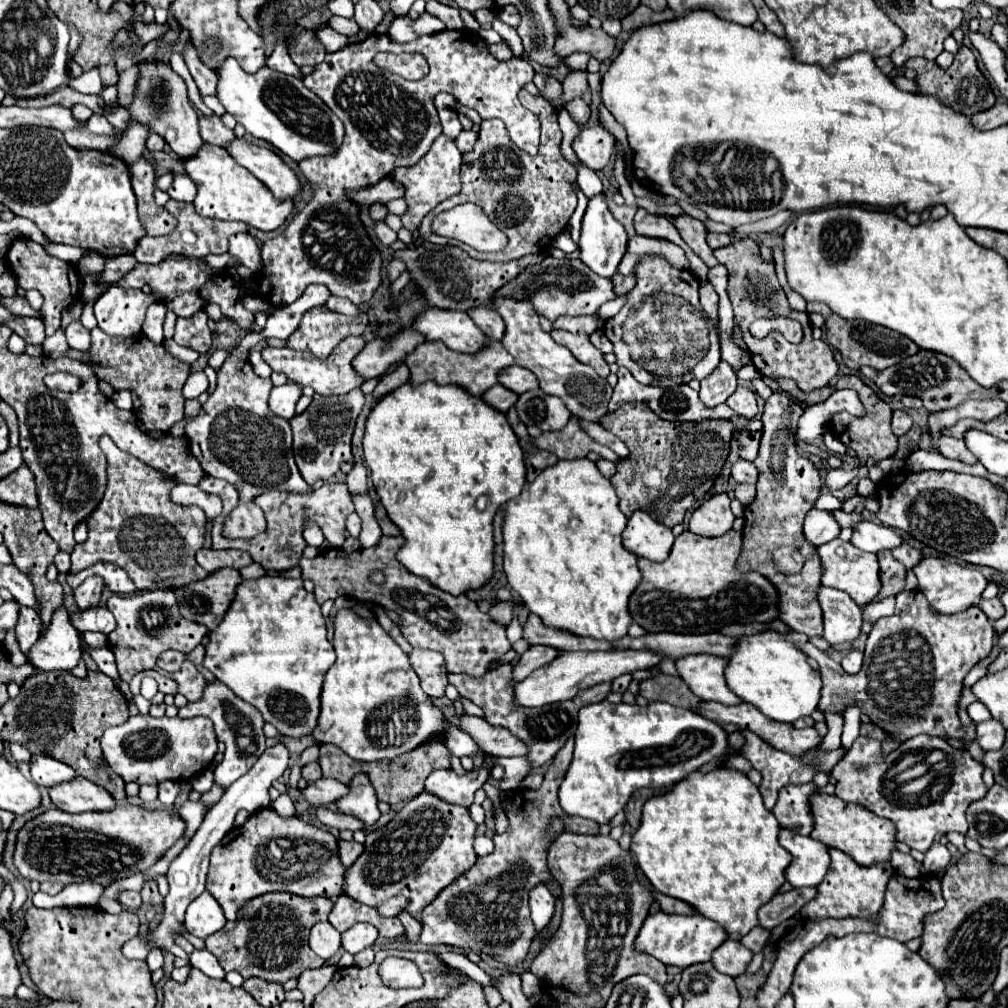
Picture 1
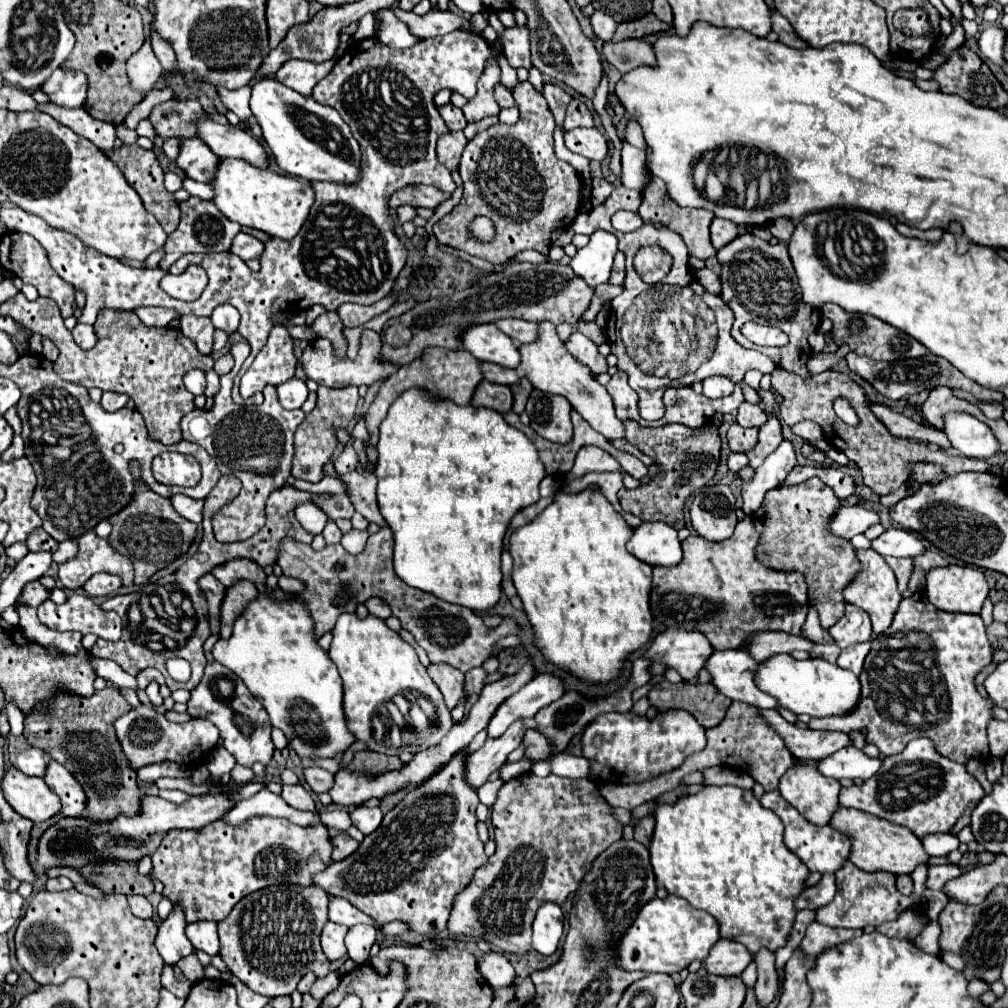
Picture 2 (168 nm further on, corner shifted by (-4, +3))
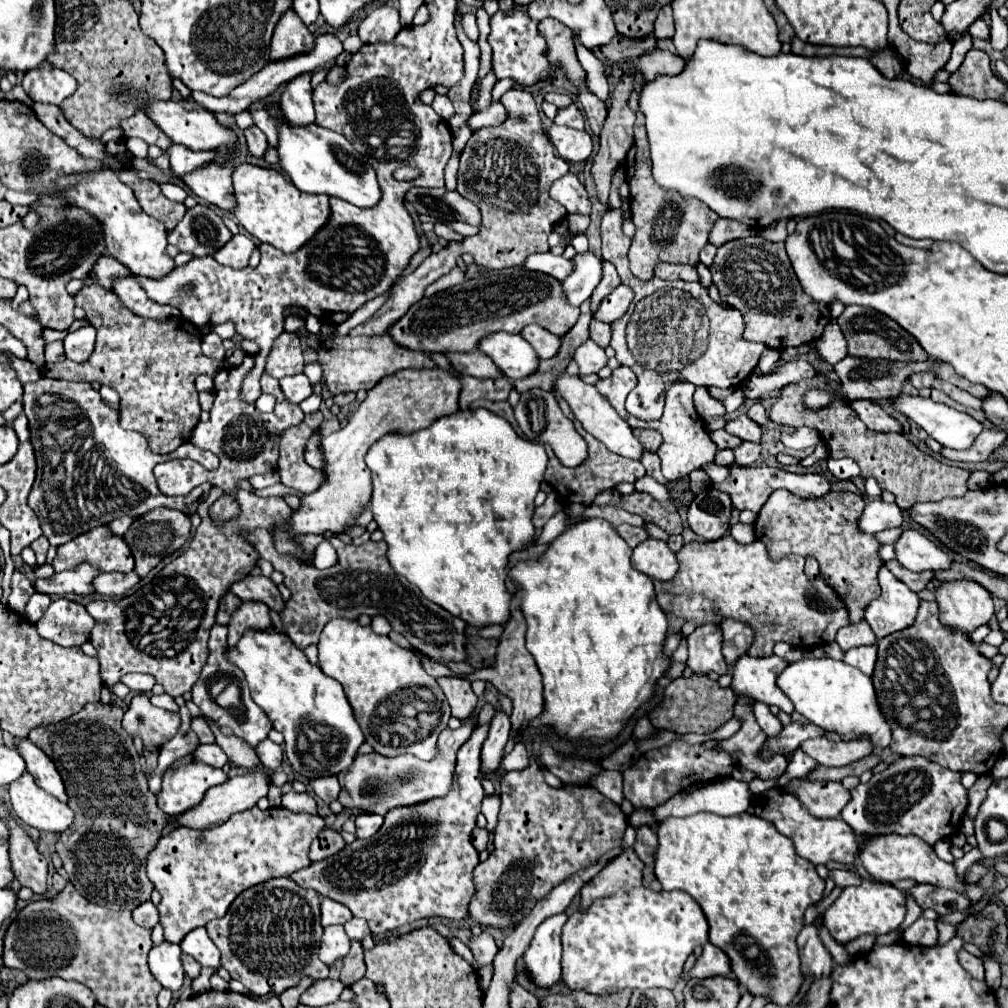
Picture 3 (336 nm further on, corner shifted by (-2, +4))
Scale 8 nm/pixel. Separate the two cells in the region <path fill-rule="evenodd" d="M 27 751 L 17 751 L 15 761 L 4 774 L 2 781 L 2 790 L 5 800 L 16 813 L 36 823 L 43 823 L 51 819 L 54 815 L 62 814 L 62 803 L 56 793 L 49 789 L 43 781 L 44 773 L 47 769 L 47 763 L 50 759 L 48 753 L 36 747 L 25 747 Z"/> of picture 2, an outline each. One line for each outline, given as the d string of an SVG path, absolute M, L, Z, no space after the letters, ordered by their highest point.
M25 747L27 751L17 751L15 761L11 766L24 773L24 775L44 777L47 769L47 763L50 759L48 753L36 747Z
M11 766L4 774L2 790L9 806L33 824L62 814L61 800L42 777L24 775Z

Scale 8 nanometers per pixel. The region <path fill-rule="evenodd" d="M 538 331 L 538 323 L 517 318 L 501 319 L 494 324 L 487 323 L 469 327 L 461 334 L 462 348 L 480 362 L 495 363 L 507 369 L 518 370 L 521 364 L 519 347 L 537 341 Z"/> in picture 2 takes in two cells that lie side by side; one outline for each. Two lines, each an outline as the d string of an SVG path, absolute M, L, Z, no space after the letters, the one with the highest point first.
M508 318L501 319L494 324L519 346L528 345L538 339L538 323L532 323L523 319Z
M493 323L469 327L461 334L461 340L462 348L480 362L515 370L521 364L520 346Z

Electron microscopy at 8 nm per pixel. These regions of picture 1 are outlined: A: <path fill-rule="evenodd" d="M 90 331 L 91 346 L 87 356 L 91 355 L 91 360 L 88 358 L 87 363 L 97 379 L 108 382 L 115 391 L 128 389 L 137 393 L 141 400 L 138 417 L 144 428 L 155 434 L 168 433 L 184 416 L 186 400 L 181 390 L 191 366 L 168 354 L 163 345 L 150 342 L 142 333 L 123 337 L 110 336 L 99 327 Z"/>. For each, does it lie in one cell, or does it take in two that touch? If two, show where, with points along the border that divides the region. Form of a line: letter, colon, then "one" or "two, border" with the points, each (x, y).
A: one

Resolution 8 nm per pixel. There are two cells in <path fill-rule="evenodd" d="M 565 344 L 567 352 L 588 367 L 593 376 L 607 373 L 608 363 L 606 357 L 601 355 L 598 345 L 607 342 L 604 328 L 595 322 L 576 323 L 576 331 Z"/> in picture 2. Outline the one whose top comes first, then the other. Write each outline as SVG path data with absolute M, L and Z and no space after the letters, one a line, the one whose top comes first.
M579 320L576 323L576 330L583 332L585 336L587 336L588 339L591 339L597 346L607 342L604 328L595 322L582 322L582 320Z
M578 330L572 333L571 338L565 344L567 352L588 367L593 376L607 373L608 363L606 357L601 355L597 344L588 339L583 332Z

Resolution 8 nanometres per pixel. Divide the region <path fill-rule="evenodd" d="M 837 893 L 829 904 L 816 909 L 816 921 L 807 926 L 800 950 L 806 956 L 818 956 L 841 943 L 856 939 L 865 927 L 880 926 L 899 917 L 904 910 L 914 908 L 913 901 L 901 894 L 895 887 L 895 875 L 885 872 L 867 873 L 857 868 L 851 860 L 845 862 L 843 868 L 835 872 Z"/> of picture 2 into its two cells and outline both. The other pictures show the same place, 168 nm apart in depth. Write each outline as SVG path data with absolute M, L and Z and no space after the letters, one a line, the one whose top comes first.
M851 860L835 872L837 893L829 904L816 909L816 921L829 927L844 929L865 929L871 925L880 926L899 917L904 910L914 908L913 901L901 894L895 887L895 875L885 872L867 873L857 868Z
M813 921L807 926L803 940L800 941L800 950L806 956L818 956L827 948L833 948L851 941L851 939L856 939L862 933L861 929L835 928Z

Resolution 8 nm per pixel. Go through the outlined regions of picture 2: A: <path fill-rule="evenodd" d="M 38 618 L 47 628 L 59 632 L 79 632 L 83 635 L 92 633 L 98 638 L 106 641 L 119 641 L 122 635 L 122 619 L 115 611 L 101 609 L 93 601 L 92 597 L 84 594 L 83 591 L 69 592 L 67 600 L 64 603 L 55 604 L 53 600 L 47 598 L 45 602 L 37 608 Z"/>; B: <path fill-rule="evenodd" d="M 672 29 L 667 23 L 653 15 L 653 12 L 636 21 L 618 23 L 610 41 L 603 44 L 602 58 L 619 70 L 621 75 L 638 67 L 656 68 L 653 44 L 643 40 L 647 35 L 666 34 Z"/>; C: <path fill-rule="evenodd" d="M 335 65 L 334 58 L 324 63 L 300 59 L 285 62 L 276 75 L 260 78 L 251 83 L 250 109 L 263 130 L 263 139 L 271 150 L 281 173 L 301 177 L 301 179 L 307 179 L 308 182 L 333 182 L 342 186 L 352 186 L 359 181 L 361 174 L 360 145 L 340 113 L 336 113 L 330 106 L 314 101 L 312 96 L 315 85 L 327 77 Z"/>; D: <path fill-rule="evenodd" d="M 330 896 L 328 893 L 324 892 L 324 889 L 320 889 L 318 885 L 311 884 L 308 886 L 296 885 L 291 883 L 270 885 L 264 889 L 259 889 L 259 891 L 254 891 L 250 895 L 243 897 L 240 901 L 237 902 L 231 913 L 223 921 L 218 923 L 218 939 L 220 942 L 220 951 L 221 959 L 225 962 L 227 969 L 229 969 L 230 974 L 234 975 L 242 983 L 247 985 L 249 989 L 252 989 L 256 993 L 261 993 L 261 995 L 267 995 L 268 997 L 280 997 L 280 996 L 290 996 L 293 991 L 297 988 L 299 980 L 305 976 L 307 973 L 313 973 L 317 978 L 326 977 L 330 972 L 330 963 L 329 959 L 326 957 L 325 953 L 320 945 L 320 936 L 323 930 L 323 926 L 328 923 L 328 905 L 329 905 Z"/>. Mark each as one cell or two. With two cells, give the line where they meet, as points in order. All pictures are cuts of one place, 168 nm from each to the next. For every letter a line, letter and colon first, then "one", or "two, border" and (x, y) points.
A: one
B: two, border (641, 38), (624, 38), (618, 41), (610, 41)
C: two, border (273, 77), (304, 96), (311, 96)
D: one

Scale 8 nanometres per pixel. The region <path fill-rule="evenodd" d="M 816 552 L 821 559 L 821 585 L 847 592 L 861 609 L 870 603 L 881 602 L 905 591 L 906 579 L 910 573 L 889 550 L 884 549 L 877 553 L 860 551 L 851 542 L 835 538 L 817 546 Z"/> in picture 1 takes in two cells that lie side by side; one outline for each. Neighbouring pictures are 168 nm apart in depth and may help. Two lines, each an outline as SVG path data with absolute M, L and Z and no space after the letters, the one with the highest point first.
M839 538L817 546L816 552L821 559L821 585L847 592L847 595L851 596L861 609L872 603L874 596L878 595L881 588L880 566L876 553L860 551L860 548L853 546L851 542L844 542Z
M882 550L876 553L878 564L880 566L879 579L880 590L878 595L874 596L872 603L881 602L885 598L890 598L904 592L906 587L906 579L910 574L907 568L900 564L899 560L891 555L889 550Z

